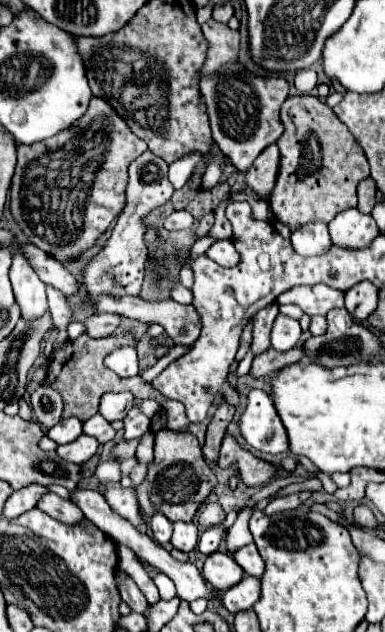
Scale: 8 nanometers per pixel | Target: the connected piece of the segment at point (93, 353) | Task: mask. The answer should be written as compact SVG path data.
M130 332L122 334L122 336L108 336L108 338L100 338L100 340L94 340L86 334L82 334L78 340L68 340L60 350L52 352L48 356L48 370L46 370L46 380L44 384L56 388L66 406L64 406L64 414L62 419L78 418L78 420L88 420L92 418L96 412L98 412L98 404L100 404L100 398L102 394L106 392L132 392L136 398L150 398L150 400L156 400L162 408L166 408L168 412L168 428L180 432L180 430L186 430L190 420L186 420L186 410L182 408L182 404L174 402L174 400L166 400L166 396L162 396L156 388L152 388L150 382L144 382L140 376L136 378L120 378L116 376L114 372L110 372L106 366L104 366L104 358L114 350L114 348L122 348L122 346L136 346L134 338Z

